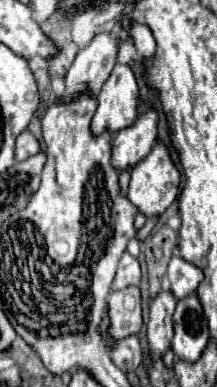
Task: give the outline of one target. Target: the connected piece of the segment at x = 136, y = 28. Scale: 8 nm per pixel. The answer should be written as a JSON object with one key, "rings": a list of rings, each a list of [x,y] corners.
{"rings":[[[134,24],[130,38],[132,38],[132,42],[138,50],[138,56],[142,60],[150,60],[154,50],[156,50],[156,42],[154,42],[154,36],[152,36],[150,28],[146,24]]]}

